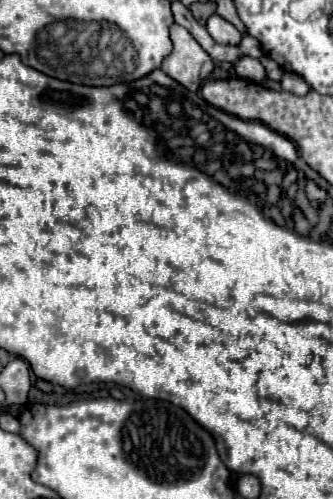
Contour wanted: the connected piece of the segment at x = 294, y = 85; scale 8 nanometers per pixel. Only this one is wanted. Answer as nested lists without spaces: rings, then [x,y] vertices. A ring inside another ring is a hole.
[[[285,72],[285,74],[283,74],[281,86],[283,86],[285,92],[297,94],[297,96],[305,96],[305,94],[311,90],[309,84],[307,84],[301,76],[297,76],[297,74],[293,74],[293,72]]]

